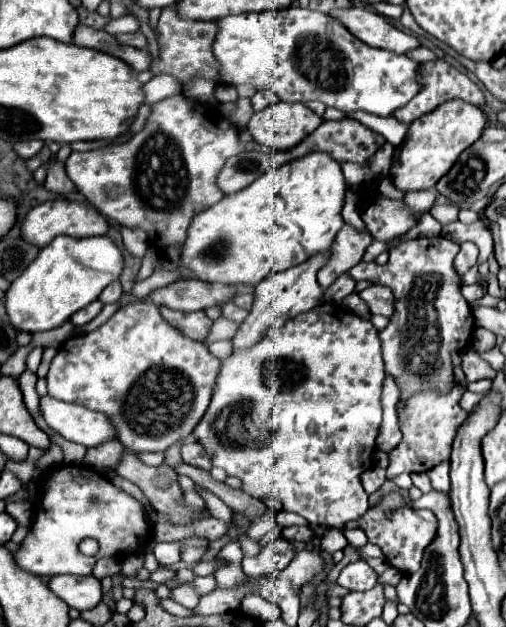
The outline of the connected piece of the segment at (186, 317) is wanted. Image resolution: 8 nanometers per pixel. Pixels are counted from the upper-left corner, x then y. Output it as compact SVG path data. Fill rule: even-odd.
M159 306L159 312L171 326L181 330L183 336L187 336L191 340L199 340L199 342L203 342L207 338L207 332L213 324L205 316L205 312L179 312L179 310L171 310L167 306Z

